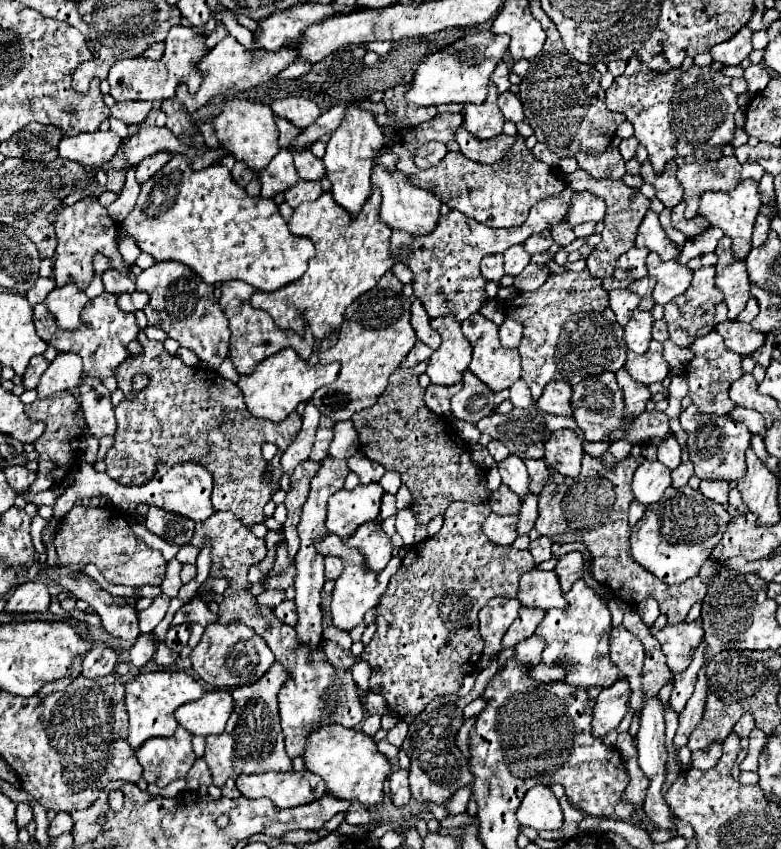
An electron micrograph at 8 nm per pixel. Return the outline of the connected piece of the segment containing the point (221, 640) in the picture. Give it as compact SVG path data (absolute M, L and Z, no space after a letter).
M231 621L227 625L221 623L211 623L205 627L205 633L199 641L199 645L191 651L191 663L193 671L199 675L199 679L211 687L221 687L221 689L231 689L247 683L255 683L267 667L275 661L271 649L267 643L245 623Z

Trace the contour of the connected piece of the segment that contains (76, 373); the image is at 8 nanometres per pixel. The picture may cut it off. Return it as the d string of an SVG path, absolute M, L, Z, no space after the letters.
M57 353L57 357L51 361L49 369L43 373L37 393L41 399L51 397L53 393L65 391L65 389L75 389L81 381L83 365L79 355L75 353Z

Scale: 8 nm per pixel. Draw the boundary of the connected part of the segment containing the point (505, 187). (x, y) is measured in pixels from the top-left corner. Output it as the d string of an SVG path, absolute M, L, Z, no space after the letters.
M515 135L515 143L509 147L505 157L493 165L467 159L457 151L449 151L439 161L439 165L419 169L413 163L413 154L401 144L393 145L392 149L399 157L397 169L409 181L419 185L421 189L431 191L451 209L457 209L487 227L517 227L527 219L527 213L533 205L543 199L557 197L567 187L567 181L561 173L533 155L533 151L525 145L523 135Z

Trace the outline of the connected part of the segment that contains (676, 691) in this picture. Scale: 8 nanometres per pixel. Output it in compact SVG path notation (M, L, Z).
M701 641L699 643L699 647L695 649L695 653L693 653L693 661L689 663L689 667L685 669L685 671L681 671L681 673L675 673L675 687L673 687L673 691L671 691L671 699L669 699L669 705L677 711L677 713L681 713L683 711L683 707L685 707L685 703L687 703L687 699L691 697L691 693L693 693L693 687L695 687L695 683L697 683L697 673L699 673L699 669L703 667L703 659L705 659L705 651L707 651L707 641Z

